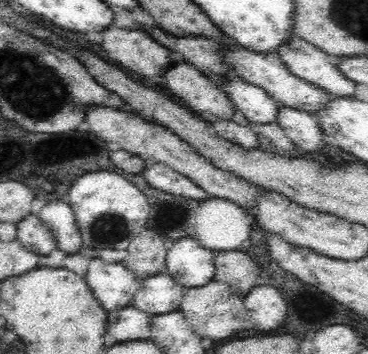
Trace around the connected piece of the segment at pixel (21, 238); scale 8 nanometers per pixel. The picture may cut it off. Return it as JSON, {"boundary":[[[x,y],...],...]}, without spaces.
{"boundary":[[[30,214],[17,223],[17,239],[24,248],[41,256],[58,249],[55,236],[37,215]]]}

